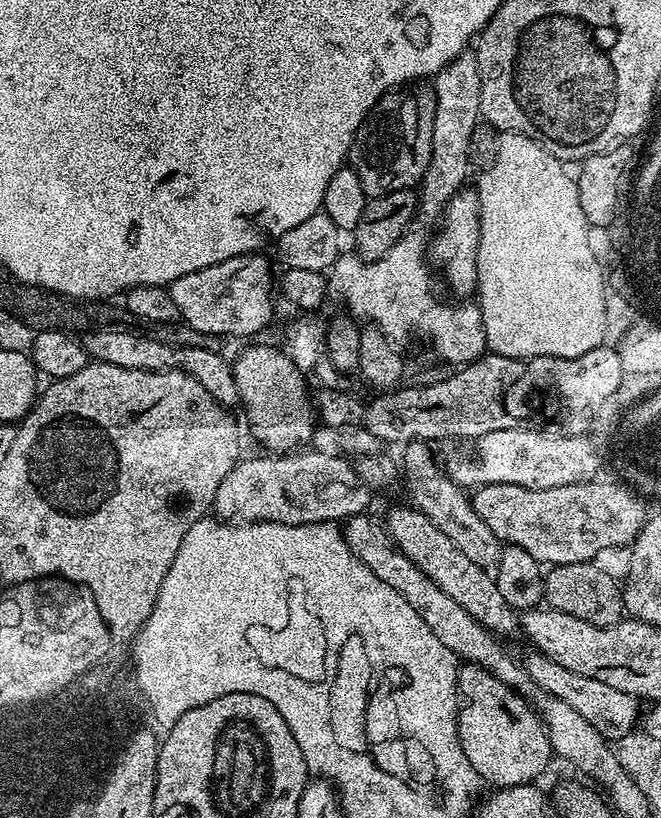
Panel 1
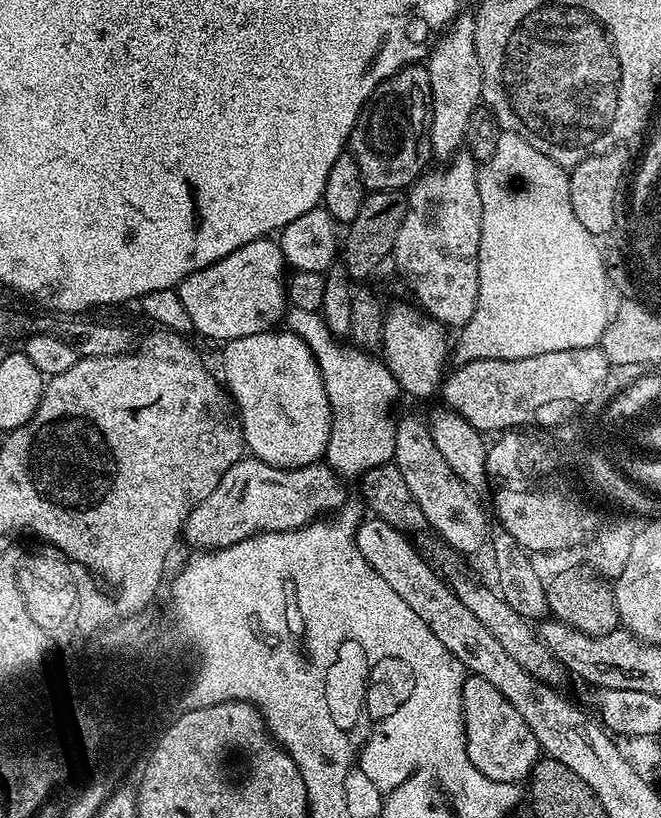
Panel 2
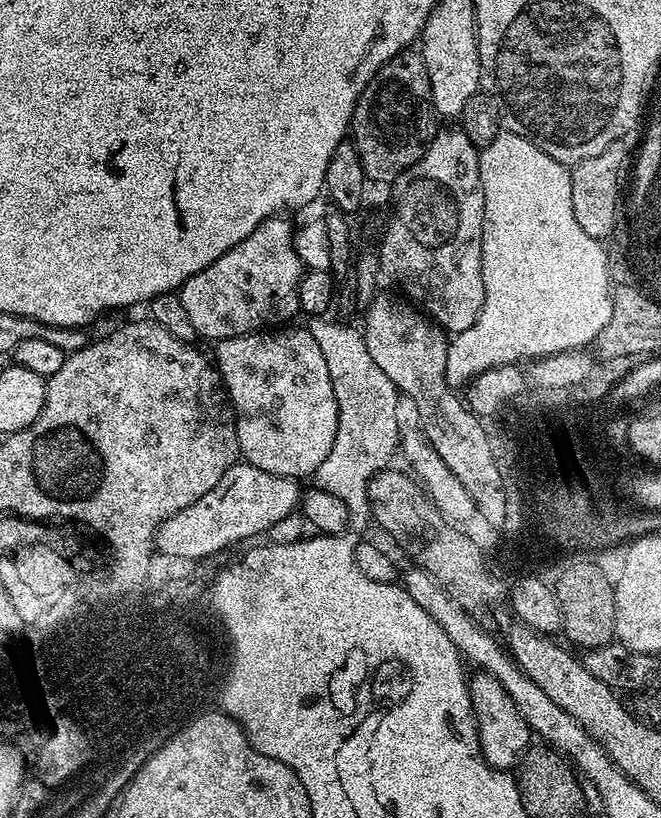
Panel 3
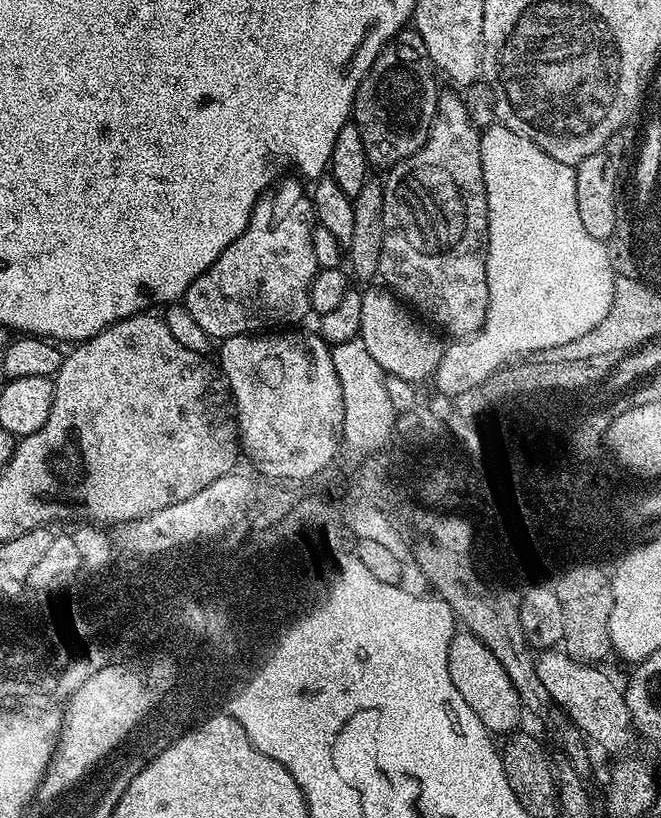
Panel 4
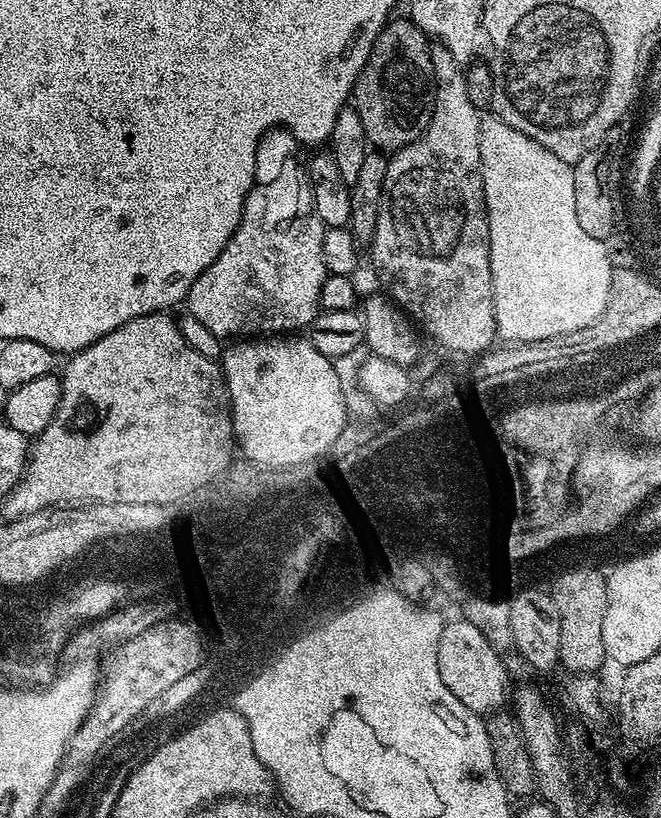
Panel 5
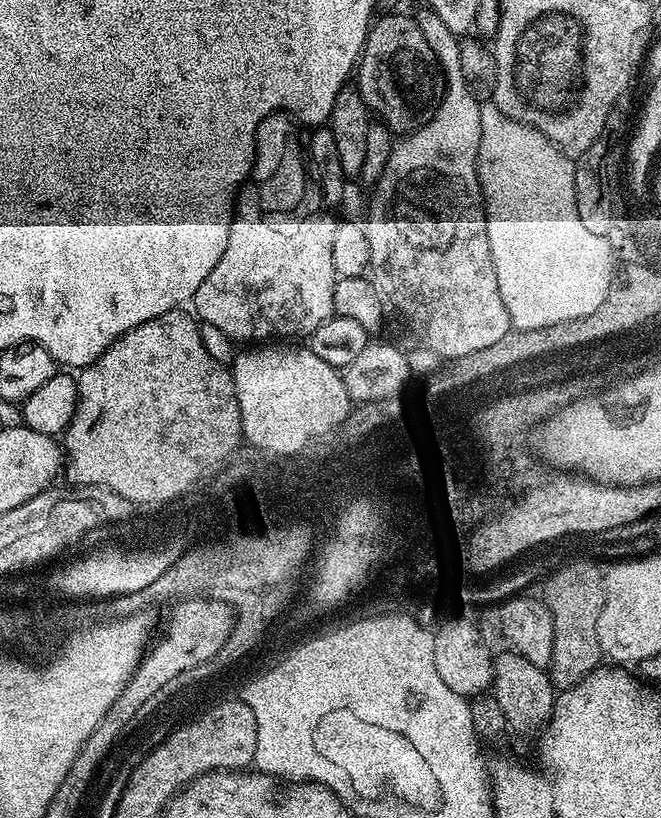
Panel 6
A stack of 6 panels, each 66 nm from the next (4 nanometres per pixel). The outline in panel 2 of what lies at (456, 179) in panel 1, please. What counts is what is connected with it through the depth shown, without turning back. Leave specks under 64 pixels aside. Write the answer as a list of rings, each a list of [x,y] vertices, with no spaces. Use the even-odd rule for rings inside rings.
[[[471,15],[457,16],[447,31],[435,41],[426,61],[432,91],[428,141],[437,161],[451,161],[465,147],[467,126],[482,104],[482,66],[478,66],[478,50],[474,46],[475,25],[476,21]]]

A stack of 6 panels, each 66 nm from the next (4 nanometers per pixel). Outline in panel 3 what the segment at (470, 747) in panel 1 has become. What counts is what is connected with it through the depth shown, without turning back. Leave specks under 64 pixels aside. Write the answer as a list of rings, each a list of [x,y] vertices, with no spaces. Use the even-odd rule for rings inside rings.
[[[483,670],[475,673],[476,677],[468,680],[468,693],[472,703],[472,716],[476,719],[476,729],[480,735],[480,754],[492,768],[512,770],[519,765],[521,756],[530,747],[530,729],[522,718],[518,706],[506,694],[498,678]]]

